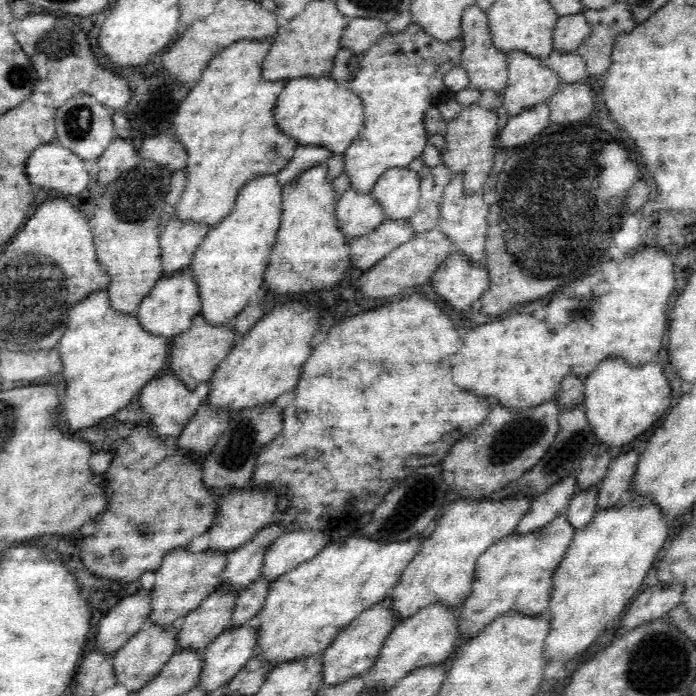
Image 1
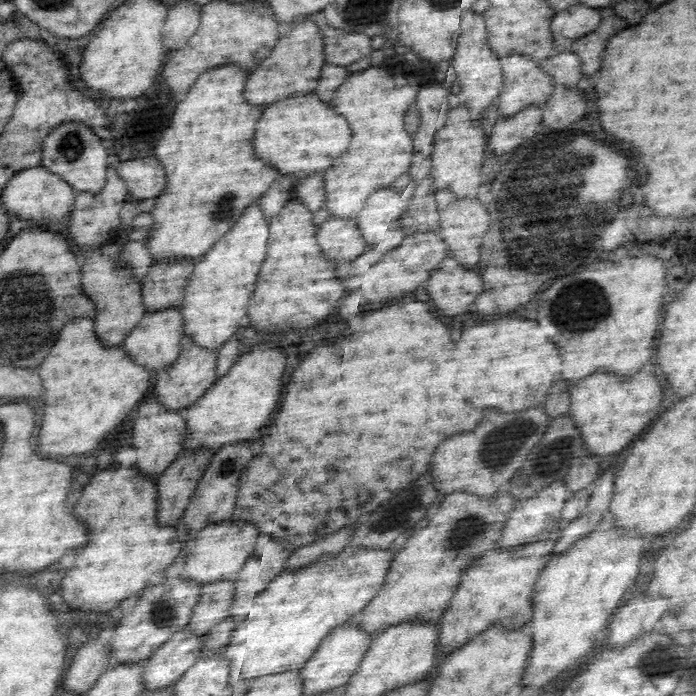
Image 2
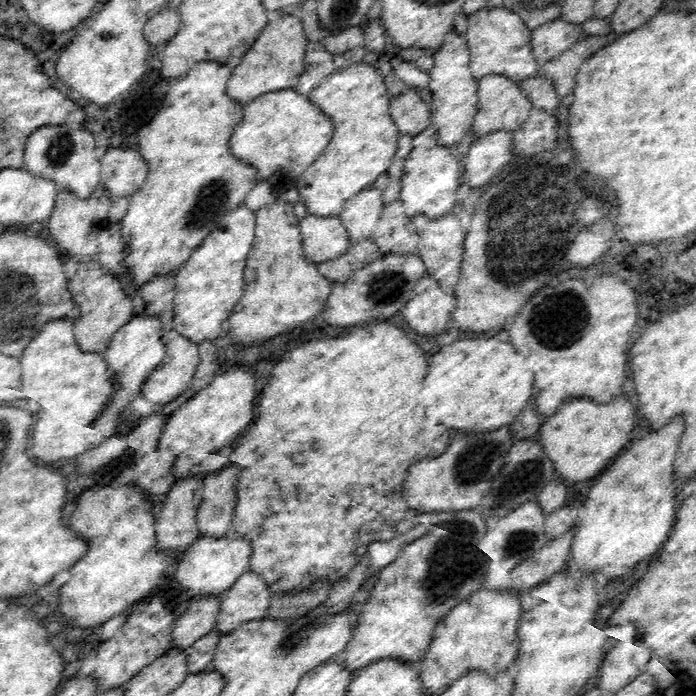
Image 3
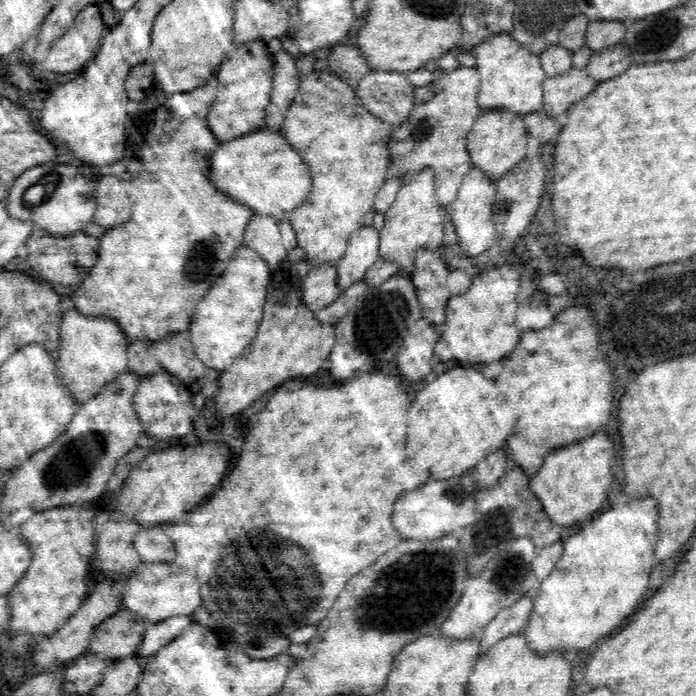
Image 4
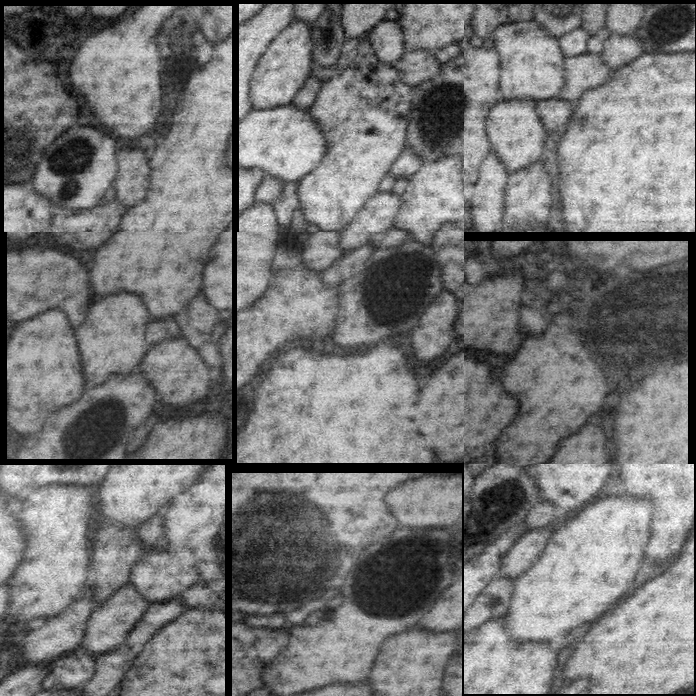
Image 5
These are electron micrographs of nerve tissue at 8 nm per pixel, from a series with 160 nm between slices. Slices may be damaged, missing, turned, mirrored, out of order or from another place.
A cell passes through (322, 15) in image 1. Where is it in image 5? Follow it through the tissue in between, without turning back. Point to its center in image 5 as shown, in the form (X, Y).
(276, 80)

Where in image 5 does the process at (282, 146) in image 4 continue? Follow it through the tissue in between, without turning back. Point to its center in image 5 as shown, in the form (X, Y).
(286, 142)

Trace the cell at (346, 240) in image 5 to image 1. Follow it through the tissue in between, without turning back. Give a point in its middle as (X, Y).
(398, 190)

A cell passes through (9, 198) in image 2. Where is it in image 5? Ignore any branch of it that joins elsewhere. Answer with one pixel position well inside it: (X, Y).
(8, 219)

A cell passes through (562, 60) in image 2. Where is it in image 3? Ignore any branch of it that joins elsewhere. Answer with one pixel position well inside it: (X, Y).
(540, 91)

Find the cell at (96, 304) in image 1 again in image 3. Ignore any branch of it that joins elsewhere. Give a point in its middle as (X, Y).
(64, 391)

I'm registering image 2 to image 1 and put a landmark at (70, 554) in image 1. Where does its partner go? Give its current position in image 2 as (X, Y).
(66, 565)

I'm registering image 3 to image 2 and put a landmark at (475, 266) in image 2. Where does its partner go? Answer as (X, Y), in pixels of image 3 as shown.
(461, 273)

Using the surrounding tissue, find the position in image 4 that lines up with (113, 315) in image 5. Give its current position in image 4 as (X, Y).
(81, 361)

